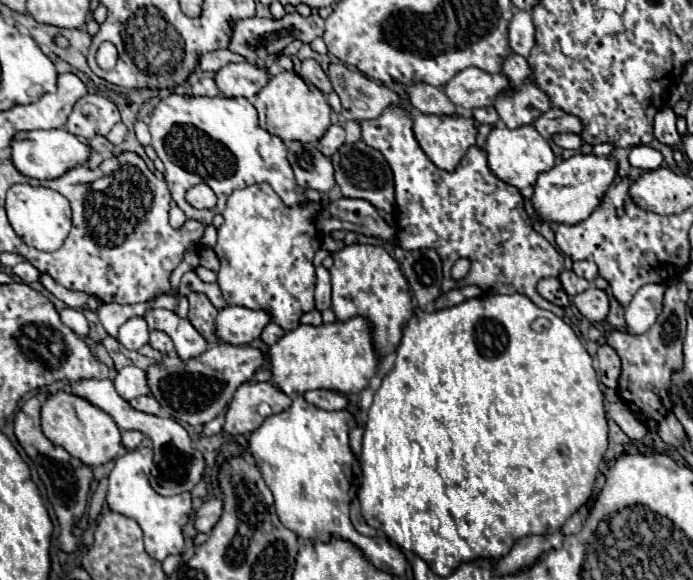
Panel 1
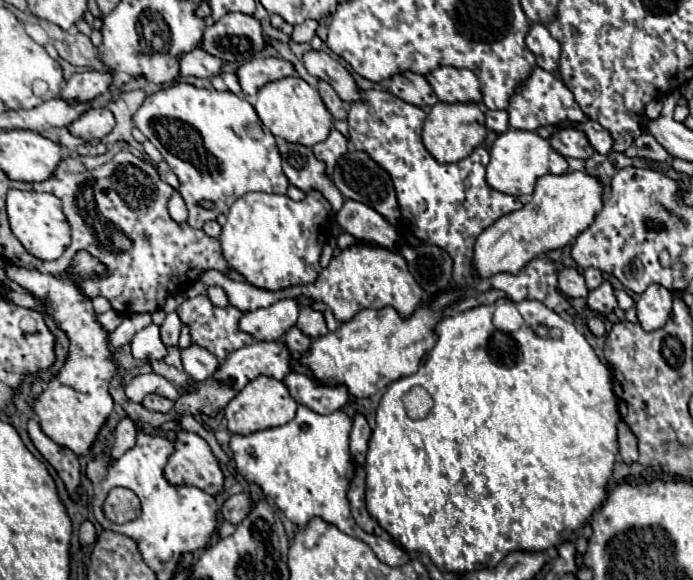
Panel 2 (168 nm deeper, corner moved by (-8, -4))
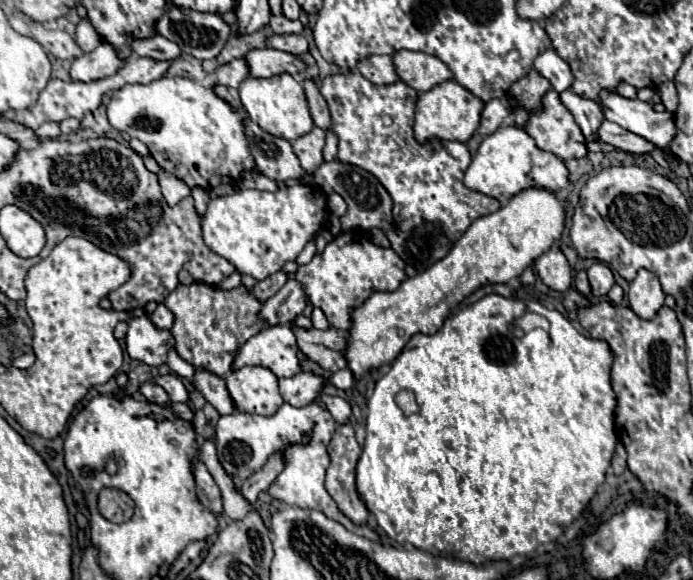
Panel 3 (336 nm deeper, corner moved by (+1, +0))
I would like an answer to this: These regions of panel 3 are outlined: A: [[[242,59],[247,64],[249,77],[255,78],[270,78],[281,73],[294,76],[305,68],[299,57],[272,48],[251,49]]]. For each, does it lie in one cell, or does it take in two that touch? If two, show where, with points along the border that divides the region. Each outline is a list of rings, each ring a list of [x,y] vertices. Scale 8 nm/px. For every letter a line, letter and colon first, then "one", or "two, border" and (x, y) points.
A: one

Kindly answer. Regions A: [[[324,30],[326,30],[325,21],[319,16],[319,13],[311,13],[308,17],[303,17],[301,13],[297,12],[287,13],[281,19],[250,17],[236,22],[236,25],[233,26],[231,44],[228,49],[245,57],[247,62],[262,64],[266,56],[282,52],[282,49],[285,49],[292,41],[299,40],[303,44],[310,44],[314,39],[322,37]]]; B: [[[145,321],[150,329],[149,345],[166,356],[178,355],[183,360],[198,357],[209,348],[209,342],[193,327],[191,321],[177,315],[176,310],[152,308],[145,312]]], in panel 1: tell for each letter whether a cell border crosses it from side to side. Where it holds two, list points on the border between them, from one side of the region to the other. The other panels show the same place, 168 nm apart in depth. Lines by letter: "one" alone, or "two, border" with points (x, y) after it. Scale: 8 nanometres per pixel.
A: one
B: two, border (150, 330), (162, 330), (172, 341), (176, 354)

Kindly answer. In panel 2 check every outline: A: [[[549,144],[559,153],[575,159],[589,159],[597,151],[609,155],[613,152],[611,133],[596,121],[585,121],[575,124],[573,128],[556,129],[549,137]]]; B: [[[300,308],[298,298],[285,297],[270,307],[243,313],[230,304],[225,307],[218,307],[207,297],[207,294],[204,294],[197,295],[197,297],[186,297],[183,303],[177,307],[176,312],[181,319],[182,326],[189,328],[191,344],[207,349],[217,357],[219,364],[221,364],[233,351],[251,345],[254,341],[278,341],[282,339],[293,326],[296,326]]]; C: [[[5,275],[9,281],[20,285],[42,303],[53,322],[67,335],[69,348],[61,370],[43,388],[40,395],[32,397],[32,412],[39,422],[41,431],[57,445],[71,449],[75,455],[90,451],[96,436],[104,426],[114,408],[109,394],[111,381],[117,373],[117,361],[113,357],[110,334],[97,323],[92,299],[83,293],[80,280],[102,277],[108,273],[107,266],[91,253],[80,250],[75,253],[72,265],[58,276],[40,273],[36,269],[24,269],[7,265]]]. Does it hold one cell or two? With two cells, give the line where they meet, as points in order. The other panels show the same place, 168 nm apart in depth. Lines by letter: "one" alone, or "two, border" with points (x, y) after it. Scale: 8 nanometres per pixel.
A: two, border (574, 127), (584, 133), (595, 151)
B: two, border (244, 313), (238, 322), (238, 326), (256, 340)
C: one

